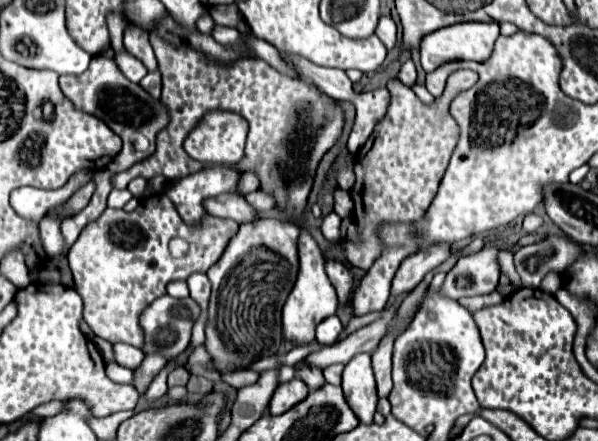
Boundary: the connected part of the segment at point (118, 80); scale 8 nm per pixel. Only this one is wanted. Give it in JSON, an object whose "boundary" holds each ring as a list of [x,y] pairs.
{"boundary":[[[94,56],[92,62],[90,62],[90,68],[86,72],[78,74],[78,76],[60,76],[60,88],[62,88],[64,96],[70,98],[78,110],[84,110],[84,112],[94,114],[100,120],[104,120],[124,140],[124,146],[122,146],[120,154],[106,168],[95,172],[93,175],[92,180],[96,184],[96,190],[88,205],[78,214],[74,214],[72,218],[62,222],[60,230],[62,230],[62,236],[64,236],[64,252],[58,254],[58,256],[50,256],[46,260],[44,268],[48,268],[48,270],[58,270],[60,260],[66,258],[70,246],[76,242],[82,228],[88,222],[97,220],[107,208],[106,202],[112,190],[112,178],[120,170],[126,170],[134,162],[140,162],[140,160],[148,158],[150,154],[154,154],[158,132],[164,130],[166,124],[170,124],[170,112],[168,112],[166,104],[162,104],[162,100],[154,100],[140,84],[130,82],[122,74],[118,64],[112,58],[106,58],[106,56]]]}

